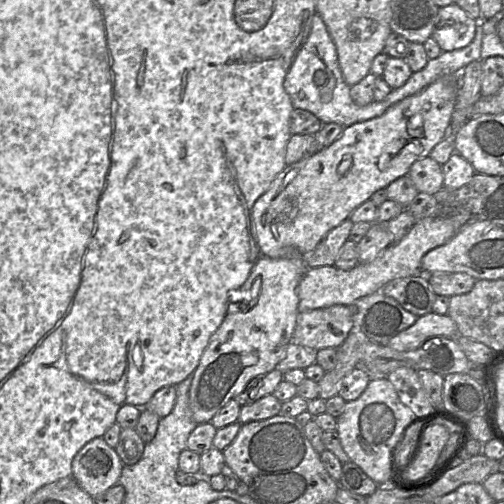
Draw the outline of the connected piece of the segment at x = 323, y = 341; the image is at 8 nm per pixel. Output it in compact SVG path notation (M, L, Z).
M333 305L298 314L293 341L318 351L340 347L353 329L352 307Z

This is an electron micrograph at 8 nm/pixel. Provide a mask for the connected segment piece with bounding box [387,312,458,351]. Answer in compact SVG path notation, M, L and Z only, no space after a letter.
M431 312L420 316L412 326L394 336L387 346L396 351L409 351L419 348L430 338L455 338L457 335L457 325L447 314Z

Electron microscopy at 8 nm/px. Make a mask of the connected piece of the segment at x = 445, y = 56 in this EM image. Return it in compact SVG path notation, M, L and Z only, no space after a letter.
M477 21L475 37L464 48L442 52L437 58L429 59L424 69L435 67L441 70L441 76L449 73L460 73L470 62L481 59L482 23Z

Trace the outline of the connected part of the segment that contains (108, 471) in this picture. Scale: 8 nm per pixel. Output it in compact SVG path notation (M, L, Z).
M102 437L85 444L72 461L72 476L92 498L118 484L124 464Z

